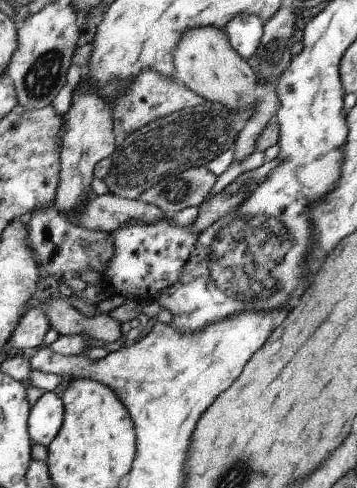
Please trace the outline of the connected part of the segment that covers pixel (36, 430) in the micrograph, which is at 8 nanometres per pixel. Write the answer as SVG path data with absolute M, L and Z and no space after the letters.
M46 392L32 405L29 415L29 439L32 444L47 447L60 432L65 417L63 400L54 392Z

